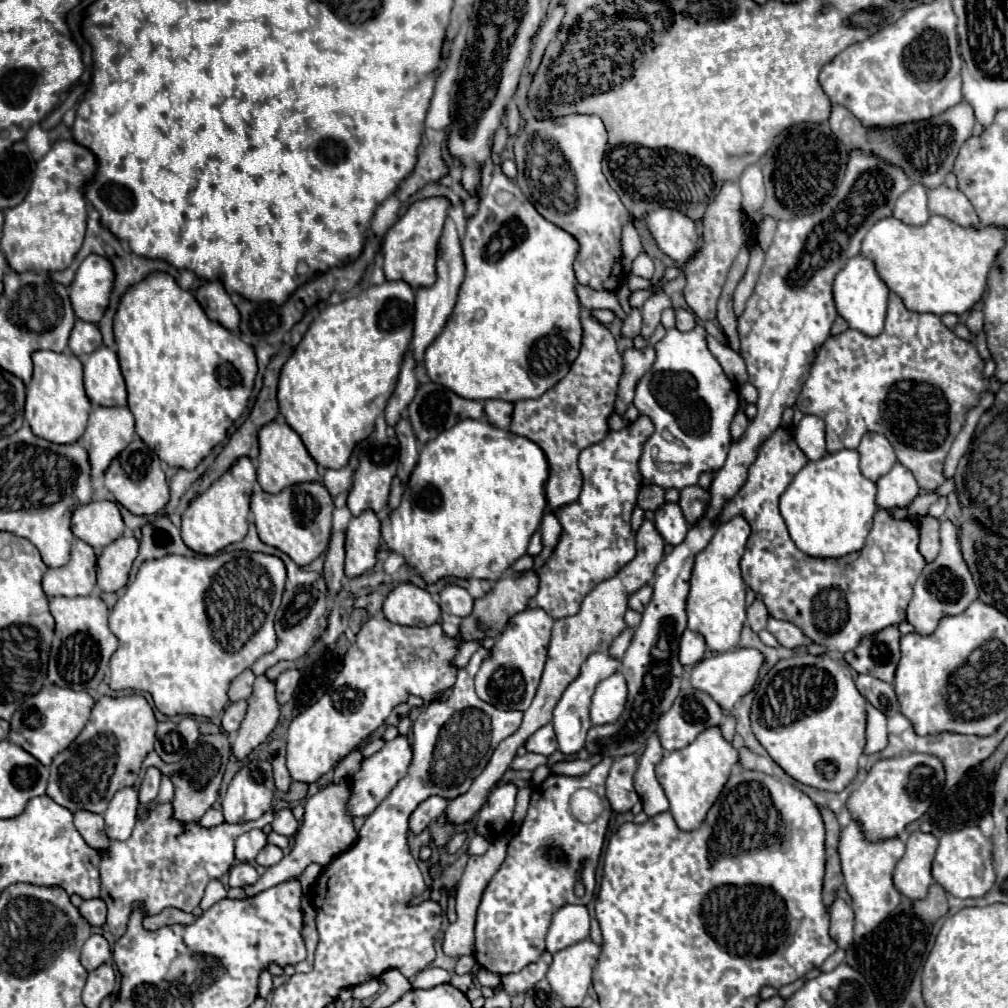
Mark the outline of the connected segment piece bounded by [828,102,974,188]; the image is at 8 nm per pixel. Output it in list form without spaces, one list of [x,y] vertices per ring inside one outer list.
[[[960,102],[930,120],[908,122],[902,126],[888,126],[888,128],[878,128],[878,126],[866,128],[850,110],[834,106],[828,124],[830,128],[834,128],[834,134],[850,150],[862,150],[866,154],[874,154],[886,164],[902,168],[912,182],[918,182],[926,188],[938,188],[944,184],[946,174],[952,172],[960,146],[972,136],[974,114],[970,112],[970,106],[966,102]]]

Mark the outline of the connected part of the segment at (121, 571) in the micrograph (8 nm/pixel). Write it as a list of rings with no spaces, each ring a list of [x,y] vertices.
[[[126,532],[112,544],[108,544],[96,564],[98,588],[102,592],[118,592],[126,586],[132,562],[138,554],[138,540]]]

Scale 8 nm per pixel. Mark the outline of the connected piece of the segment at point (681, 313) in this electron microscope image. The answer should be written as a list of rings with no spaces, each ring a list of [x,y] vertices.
[[[676,310],[676,328],[680,332],[688,332],[696,326],[696,320],[694,320],[694,314],[688,312],[688,310]]]

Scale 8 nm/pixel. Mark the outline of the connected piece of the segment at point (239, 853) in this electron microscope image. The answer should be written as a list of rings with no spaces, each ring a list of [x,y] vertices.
[[[250,830],[236,838],[234,854],[240,862],[254,862],[256,854],[266,846],[266,834],[262,830]]]

